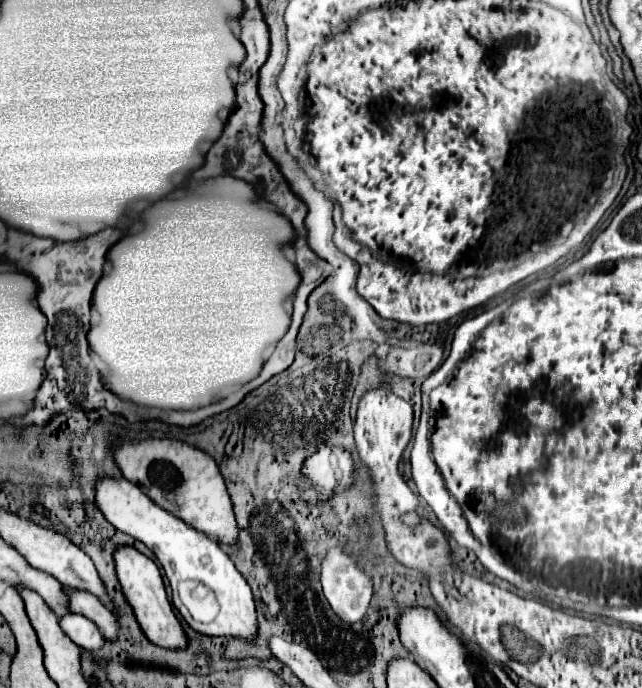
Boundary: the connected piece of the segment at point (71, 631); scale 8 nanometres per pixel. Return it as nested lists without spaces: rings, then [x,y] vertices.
[[[71,612],[71,614],[63,616],[59,620],[59,624],[61,624],[61,630],[83,650],[93,652],[93,650],[101,648],[101,644],[105,642],[99,628],[89,618],[85,618],[81,614]]]

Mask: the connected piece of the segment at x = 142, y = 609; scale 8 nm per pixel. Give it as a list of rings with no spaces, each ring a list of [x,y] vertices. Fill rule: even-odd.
[[[119,546],[113,554],[113,560],[115,560],[115,572],[117,572],[117,580],[121,584],[121,592],[125,594],[127,602],[131,604],[133,614],[135,614],[137,622],[141,624],[141,630],[145,632],[145,636],[161,648],[169,648],[169,650],[183,648],[185,650],[187,634],[183,632],[183,626],[177,620],[173,606],[169,604],[169,598],[167,598],[167,592],[163,586],[163,578],[161,578],[159,568],[155,566],[155,562],[131,546]]]

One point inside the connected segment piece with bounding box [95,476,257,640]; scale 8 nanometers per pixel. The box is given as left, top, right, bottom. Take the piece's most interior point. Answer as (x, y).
(209, 592)

